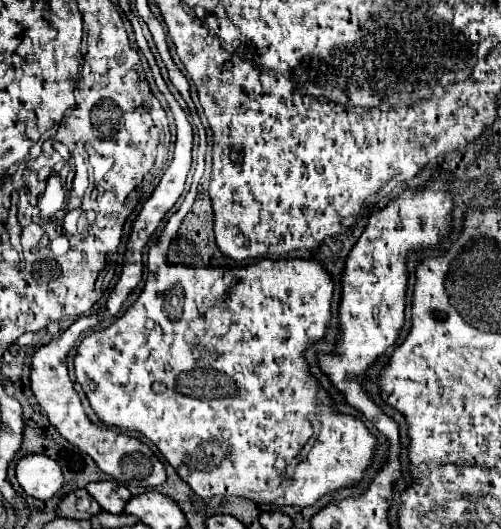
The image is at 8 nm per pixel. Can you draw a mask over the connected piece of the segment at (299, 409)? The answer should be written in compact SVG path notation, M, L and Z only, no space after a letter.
M184 198L182 206L170 216L164 230L160 232L158 242L154 246L150 246L150 250L148 250L148 278L146 278L146 284L144 284L138 300L114 324L86 336L80 342L76 356L74 356L76 378L82 386L82 390L86 392L86 398L88 398L92 410L96 412L96 416L100 418L100 422L104 426L110 426L110 428L116 426L122 430L140 432L144 438L148 438L152 444L156 444L160 454L170 462L170 466L178 472L178 476L182 480L186 480L186 484L200 498L211 498L216 494L226 496L227 494L244 497L254 502L278 502L278 486L282 486L282 498L284 498L284 492L288 492L286 488L290 482L290 478L286 478L286 476L280 478L280 476L286 472L288 466L296 464L294 466L294 506L312 506L320 496L332 494L334 490L356 484L362 478L364 470L370 466L372 454L374 454L374 448L378 442L366 430L362 420L356 420L350 416L340 416L340 414L332 412L332 408L330 408L330 414L318 414L318 418L314 418L314 422L312 422L312 406L332 406L332 400L318 386L318 382L310 376L310 372L306 372L306 362L302 358L302 352L310 342L320 340L326 332L326 322L330 320L330 302L332 302L334 282L332 282L330 274L320 264L316 264L314 260L302 260L302 258L296 258L296 260L258 260L258 262L252 262L248 266L234 268L234 270L222 270L222 268L204 270L204 268L170 264L167 259L170 242L174 238L174 232L178 230L178 224L188 214L192 202L194 202L194 198Z

